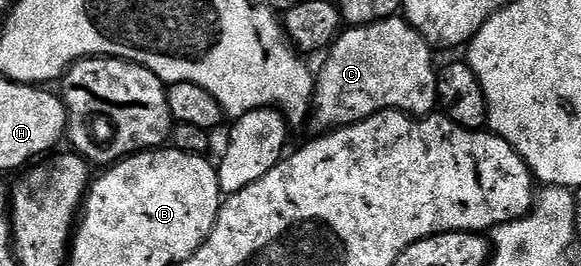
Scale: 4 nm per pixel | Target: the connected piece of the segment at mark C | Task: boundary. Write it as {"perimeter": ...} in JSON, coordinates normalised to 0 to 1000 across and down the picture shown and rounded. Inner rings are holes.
{"perimeter":[[[697,64],[663,68],[639,98],[611,98],[590,109],[559,207],[561,237],[544,278],[537,459],[554,481],[604,474],[625,459],[663,414],[687,414],[690,429],[731,436],[756,410],[754,263],[747,248],[747,203],[740,162],[731,158]]]}

